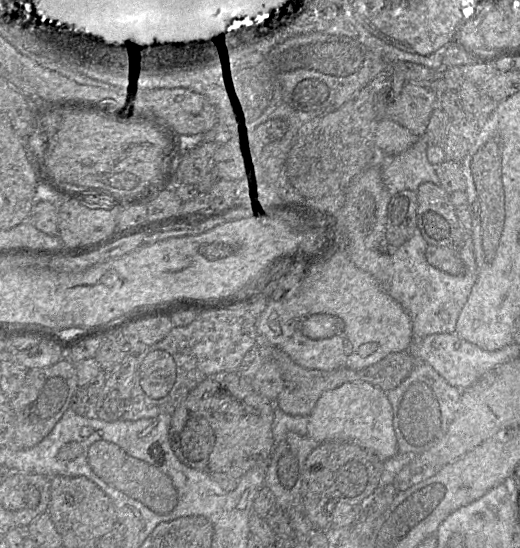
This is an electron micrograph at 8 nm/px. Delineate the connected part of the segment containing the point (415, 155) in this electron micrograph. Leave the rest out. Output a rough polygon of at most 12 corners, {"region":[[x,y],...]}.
{"region":[[425,135],[394,156],[376,146],[370,166],[380,166],[392,196],[425,182],[440,186],[427,159]]}

